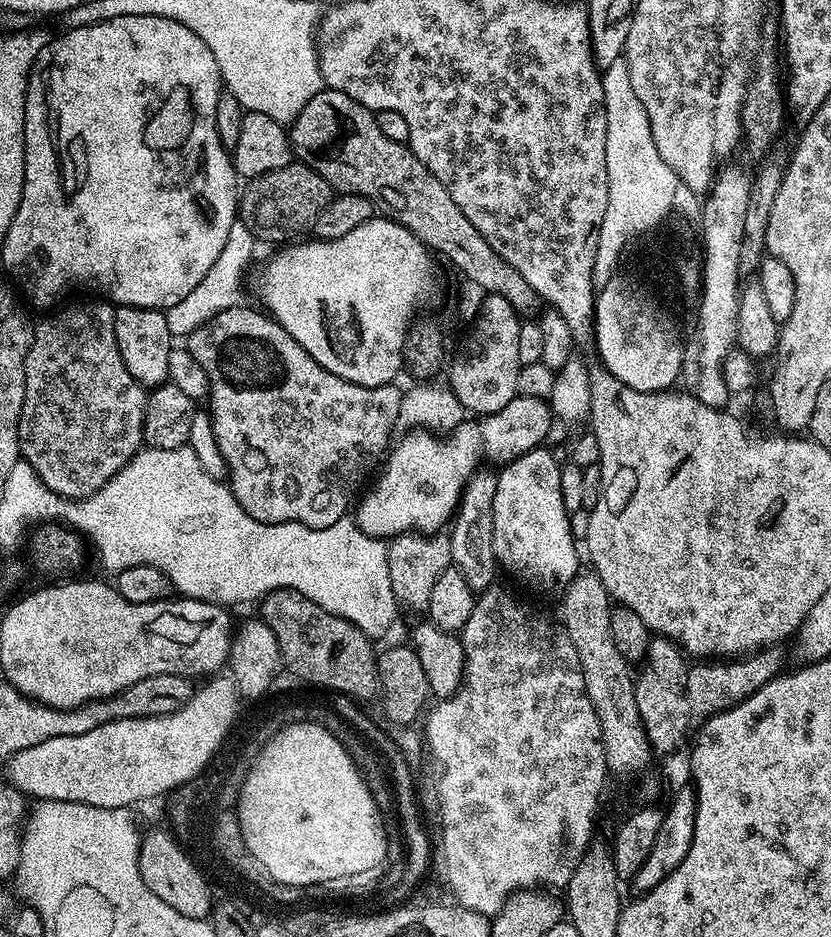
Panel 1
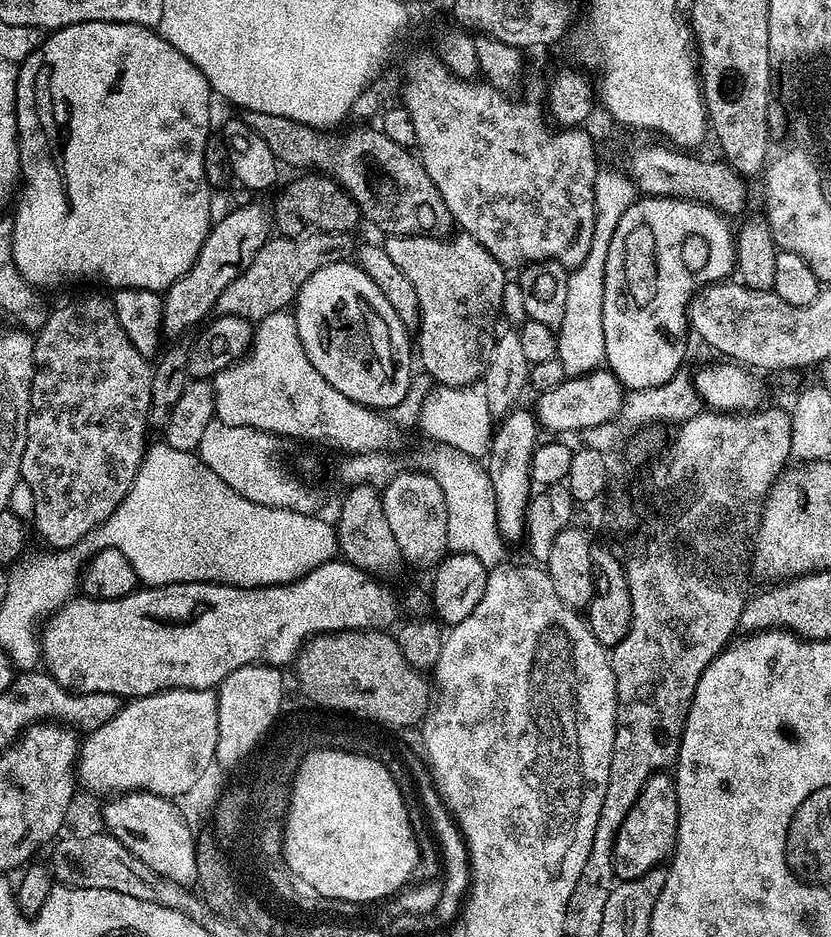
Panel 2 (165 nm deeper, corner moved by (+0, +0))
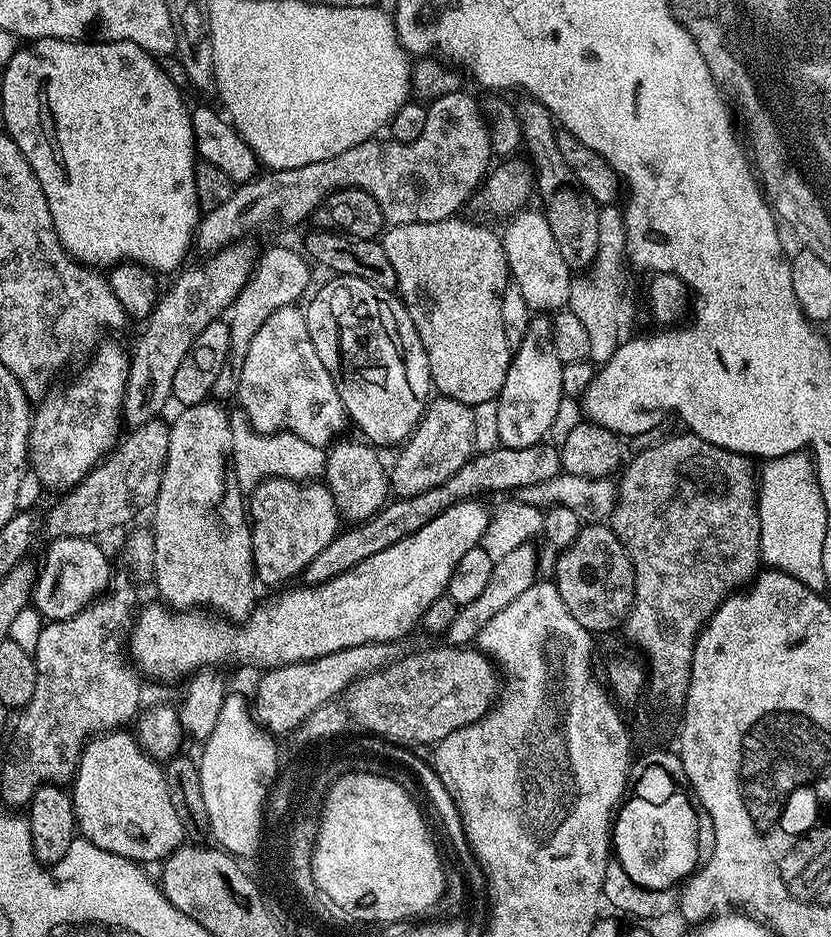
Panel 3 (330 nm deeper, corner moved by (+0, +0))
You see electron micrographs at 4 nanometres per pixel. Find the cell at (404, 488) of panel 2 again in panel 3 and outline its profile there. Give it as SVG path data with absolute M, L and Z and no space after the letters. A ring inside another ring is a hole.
M437 395L429 399L420 423L412 435L404 441L396 461L390 464L390 488L397 497L413 496L430 490L450 474L454 474L474 455L477 438L477 413L469 405L458 402L449 396Z

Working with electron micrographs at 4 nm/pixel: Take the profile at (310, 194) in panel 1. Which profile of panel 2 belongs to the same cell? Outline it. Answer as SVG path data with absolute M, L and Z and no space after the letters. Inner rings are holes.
M300 174L297 180L292 180L284 189L279 189L280 197L274 207L274 228L279 235L293 238L303 236L309 232L347 232L353 231L356 223L361 223L362 217L358 204L346 189L328 174Z

